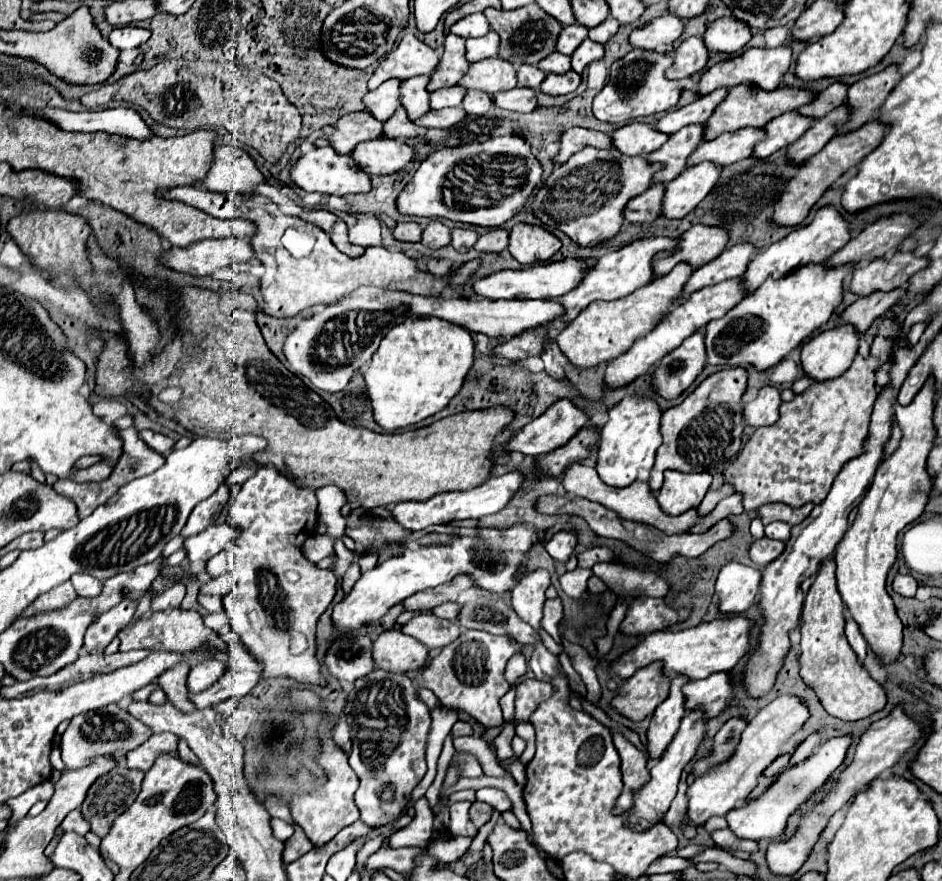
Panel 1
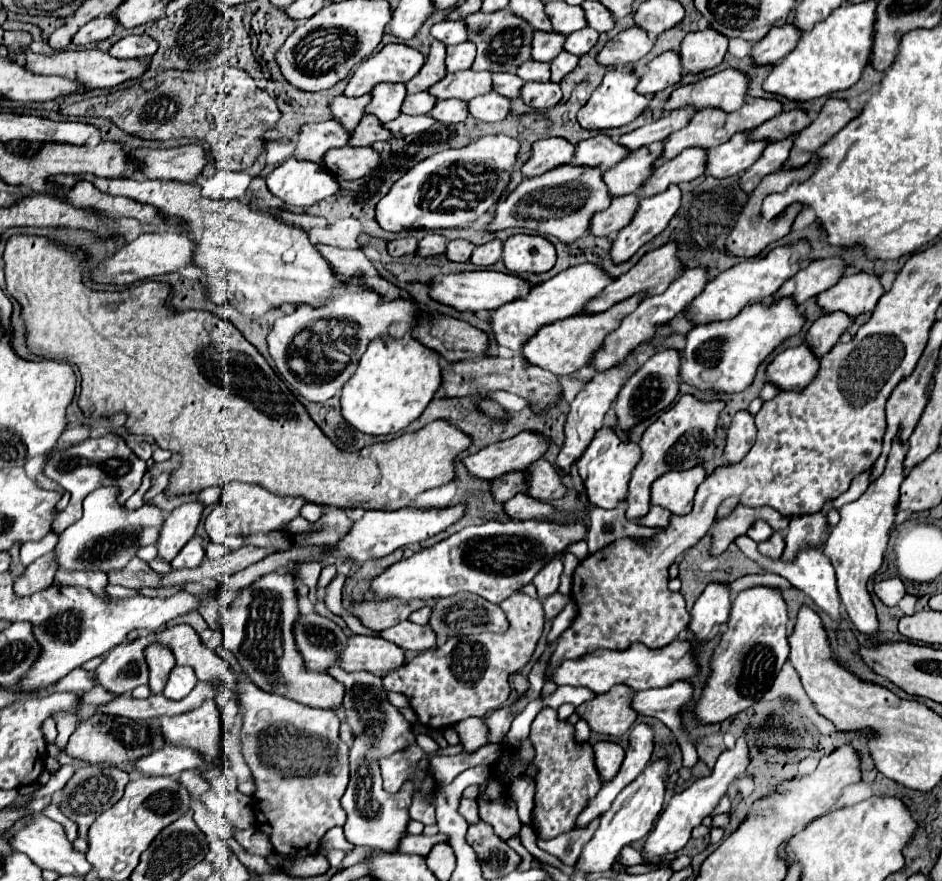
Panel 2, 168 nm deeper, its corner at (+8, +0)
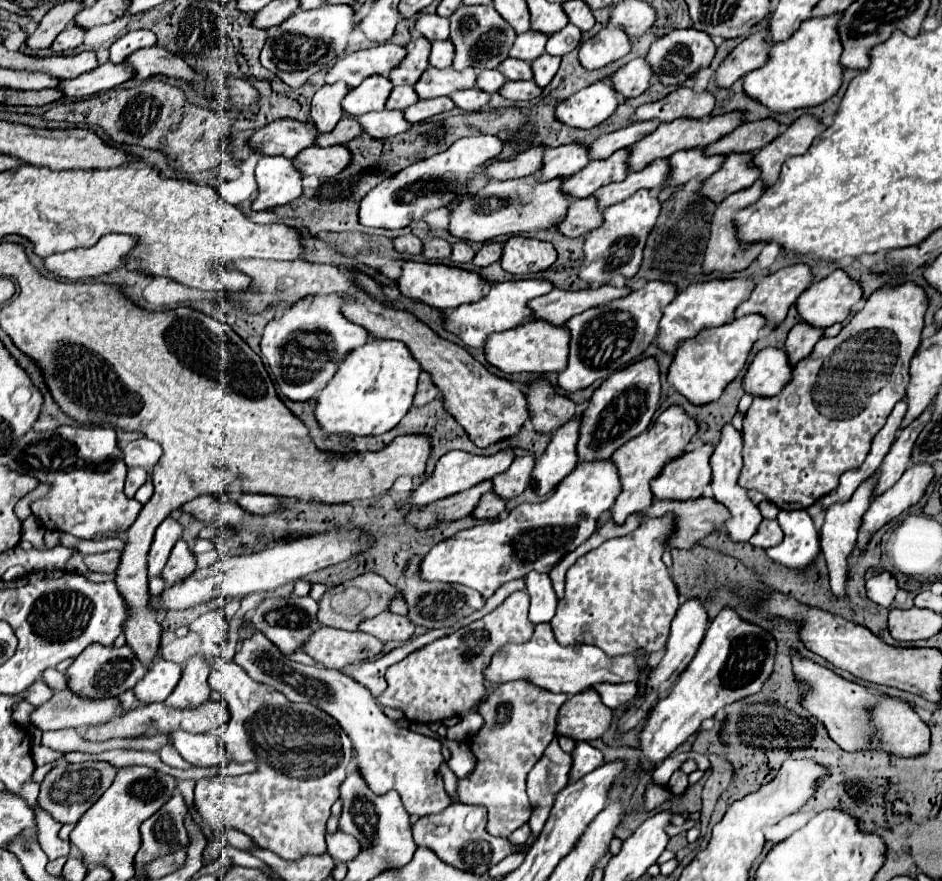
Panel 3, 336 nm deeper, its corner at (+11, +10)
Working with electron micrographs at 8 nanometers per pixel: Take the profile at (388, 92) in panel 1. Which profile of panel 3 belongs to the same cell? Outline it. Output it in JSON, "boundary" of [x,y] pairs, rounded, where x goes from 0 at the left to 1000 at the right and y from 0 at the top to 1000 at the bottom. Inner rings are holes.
{"boundary":[[[359,92],[355,96],[344,96],[333,106],[329,135],[340,151],[350,151],[361,137],[363,133],[361,115],[367,110],[367,106],[369,106],[369,99],[365,96],[365,92]]]}

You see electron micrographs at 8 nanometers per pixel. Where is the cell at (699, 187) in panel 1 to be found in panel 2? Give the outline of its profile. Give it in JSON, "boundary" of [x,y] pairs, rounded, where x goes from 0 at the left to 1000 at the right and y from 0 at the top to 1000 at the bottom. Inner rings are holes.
{"boundary":[[[710,210],[708,217],[680,226],[678,240],[674,242],[672,251],[666,258],[661,258],[651,271],[649,280],[651,296],[653,299],[666,296],[683,276],[700,267],[723,235],[723,224],[725,219],[721,210]]]}

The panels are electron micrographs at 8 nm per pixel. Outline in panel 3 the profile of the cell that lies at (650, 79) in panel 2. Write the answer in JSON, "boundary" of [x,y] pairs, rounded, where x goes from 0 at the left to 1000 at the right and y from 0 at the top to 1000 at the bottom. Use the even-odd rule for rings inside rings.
{"boundary":[[[673,67],[658,76],[648,90],[658,110],[673,112],[686,103],[686,99],[690,96],[690,87],[692,81],[688,78],[688,72],[684,67]]]}

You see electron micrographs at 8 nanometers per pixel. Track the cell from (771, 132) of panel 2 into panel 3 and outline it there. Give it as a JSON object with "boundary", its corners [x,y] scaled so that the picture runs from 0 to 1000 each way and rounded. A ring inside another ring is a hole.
{"boundary":[[[809,135],[788,140],[764,160],[752,165],[747,176],[777,176],[777,174],[803,174],[813,167],[828,151],[828,142],[822,135]]]}

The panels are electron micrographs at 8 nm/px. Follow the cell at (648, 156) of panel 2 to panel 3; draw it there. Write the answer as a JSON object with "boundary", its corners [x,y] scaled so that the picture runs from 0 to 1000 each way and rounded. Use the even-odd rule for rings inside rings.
{"boundary":[[[658,169],[641,183],[626,183],[626,187],[616,192],[607,201],[599,203],[594,210],[594,217],[609,226],[622,226],[633,215],[637,215],[650,205],[662,205],[662,201],[667,199],[665,178],[667,178],[667,171]]]}

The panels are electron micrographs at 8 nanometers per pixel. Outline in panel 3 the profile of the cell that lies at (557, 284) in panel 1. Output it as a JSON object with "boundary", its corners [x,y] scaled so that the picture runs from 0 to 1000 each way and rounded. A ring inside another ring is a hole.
{"boundary":[[[431,296],[427,303],[427,312],[420,317],[420,321],[423,321],[423,328],[429,337],[469,353],[469,351],[488,348],[490,344],[497,344],[497,342],[507,342],[512,337],[512,326],[516,319],[501,308],[473,303],[473,301]]]}

